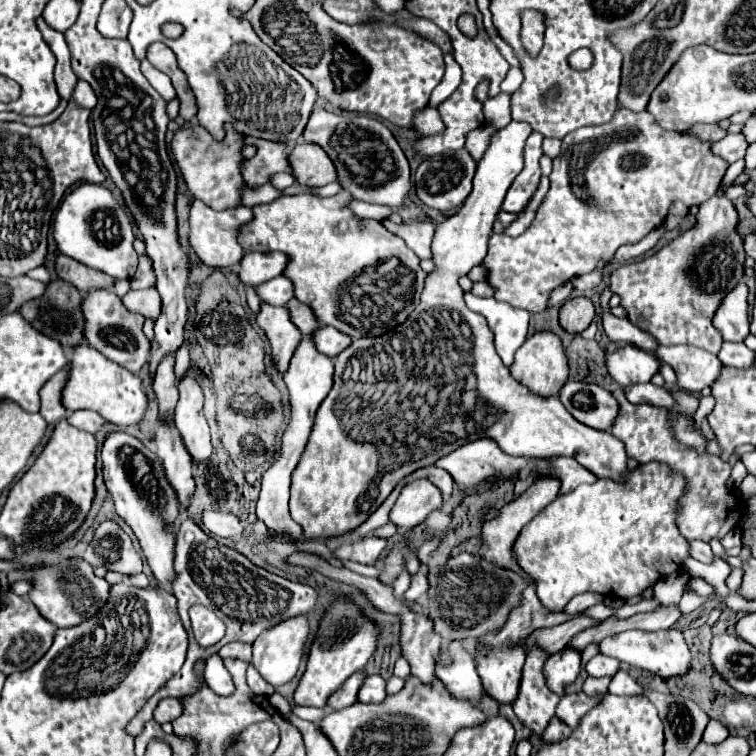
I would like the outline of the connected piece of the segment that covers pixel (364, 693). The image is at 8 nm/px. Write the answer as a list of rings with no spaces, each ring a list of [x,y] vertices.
[[[368,676],[358,692],[360,702],[382,702],[386,698],[386,680],[382,676]]]

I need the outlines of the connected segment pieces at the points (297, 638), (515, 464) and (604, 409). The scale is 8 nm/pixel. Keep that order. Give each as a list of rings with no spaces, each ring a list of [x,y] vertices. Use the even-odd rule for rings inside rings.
[[[306,616],[290,618],[286,622],[280,622],[278,626],[272,626],[270,630],[264,630],[252,644],[252,660],[250,664],[262,674],[266,682],[270,682],[274,688],[286,684],[294,678],[300,666],[300,658],[306,654],[306,642],[308,642],[308,622]]]
[[[492,440],[470,442],[448,456],[442,456],[434,466],[446,470],[460,488],[472,488],[488,476],[510,476],[526,464],[526,458],[504,454]]]
[[[566,382],[560,390],[560,400],[578,422],[594,430],[608,430],[618,416],[614,396],[596,384]]]

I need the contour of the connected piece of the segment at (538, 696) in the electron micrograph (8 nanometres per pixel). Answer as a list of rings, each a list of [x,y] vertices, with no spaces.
[[[538,646],[530,650],[526,656],[524,668],[522,668],[522,680],[520,680],[520,692],[516,702],[512,704],[514,714],[518,720],[530,728],[534,734],[542,734],[548,726],[550,718],[554,716],[558,696],[546,686],[546,678],[542,674],[542,666],[546,664],[546,658],[550,654],[542,654]]]

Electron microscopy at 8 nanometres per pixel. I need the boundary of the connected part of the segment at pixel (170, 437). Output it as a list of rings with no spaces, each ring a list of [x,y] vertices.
[[[160,426],[156,430],[156,446],[158,456],[164,462],[164,474],[174,492],[178,494],[178,502],[184,510],[186,500],[194,494],[194,480],[192,480],[192,458],[186,452],[182,438],[174,426],[166,428]]]

